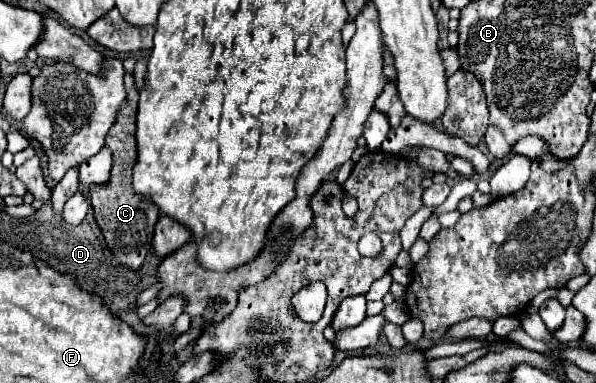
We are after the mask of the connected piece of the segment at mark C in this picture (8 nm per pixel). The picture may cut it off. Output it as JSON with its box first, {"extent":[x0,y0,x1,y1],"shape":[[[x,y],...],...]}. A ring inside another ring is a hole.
{"extent":[91,73,159,269],"shape":[[[125,73],[125,101],[121,103],[121,109],[117,113],[117,119],[113,123],[113,129],[109,129],[105,145],[113,151],[113,169],[111,179],[105,185],[91,185],[91,205],[95,211],[95,219],[105,235],[105,241],[109,249],[115,253],[117,261],[123,265],[129,265],[131,269],[139,269],[151,249],[153,229],[159,217],[157,205],[149,201],[149,197],[141,197],[133,193],[131,187],[131,173],[133,165],[137,163],[137,141],[135,141],[135,117],[137,117],[137,99],[139,93],[133,83],[133,73]]]}

